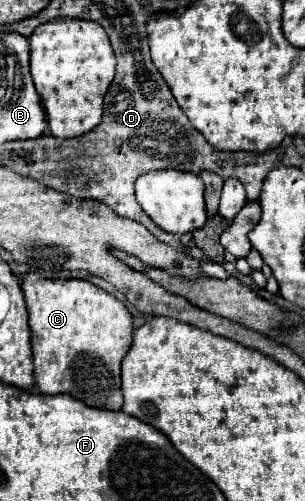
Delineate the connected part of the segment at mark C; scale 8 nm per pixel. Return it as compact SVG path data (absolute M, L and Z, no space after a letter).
M31 272L23 276L23 294L29 310L29 326L33 334L33 360L35 360L35 384L41 394L57 396L69 394L87 406L103 410L121 410L121 362L131 348L133 340L133 316L121 300L93 286L87 280L47 280Z

